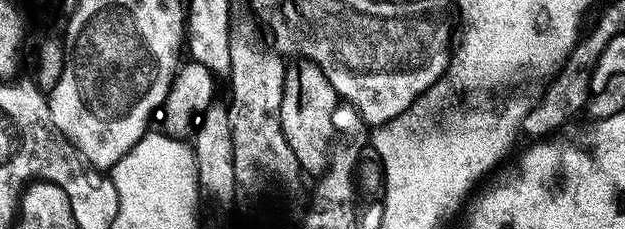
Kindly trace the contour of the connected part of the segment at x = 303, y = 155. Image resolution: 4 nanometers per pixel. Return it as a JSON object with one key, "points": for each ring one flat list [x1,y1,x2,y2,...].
{"points":[[293,59,286,64,281,126,287,139,287,147,291,147,295,159,306,174,308,172,316,174,327,163,327,152,330,150,334,134,331,115,338,103,339,98,331,87,327,75,323,75,323,71,315,62]]}

